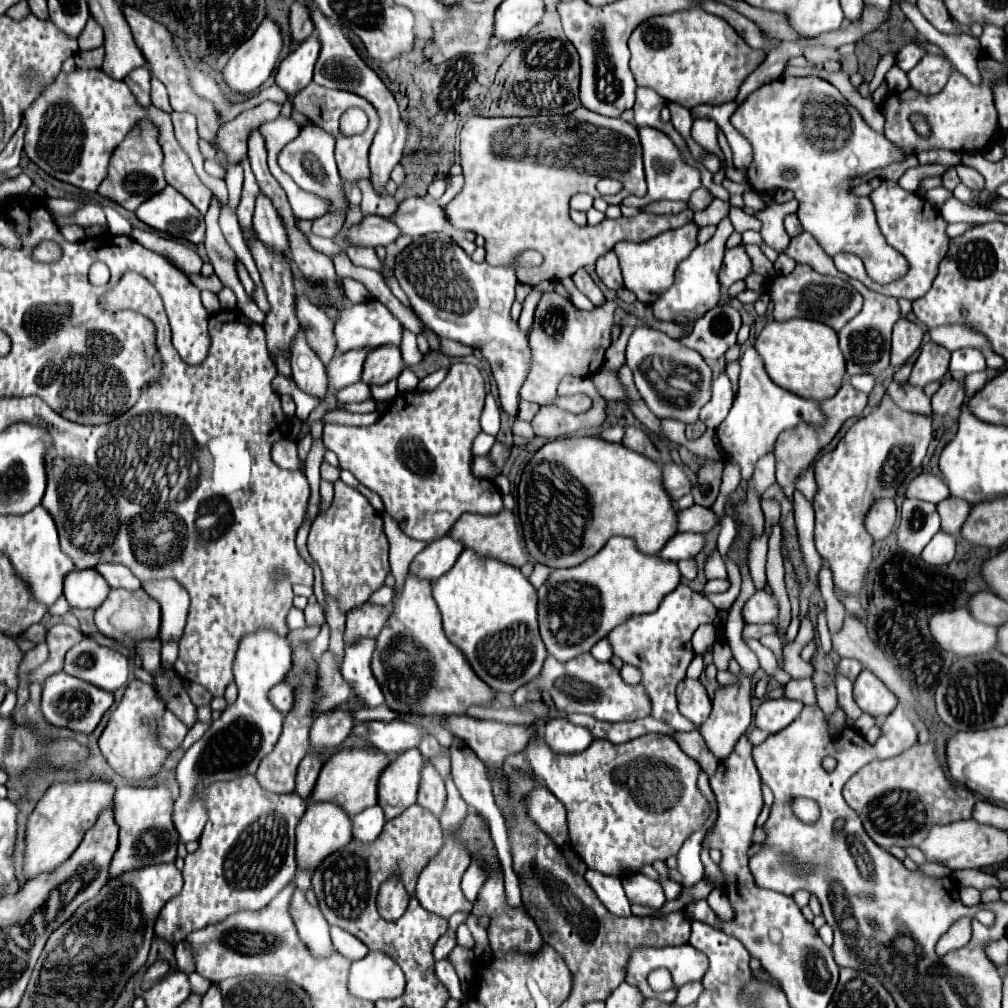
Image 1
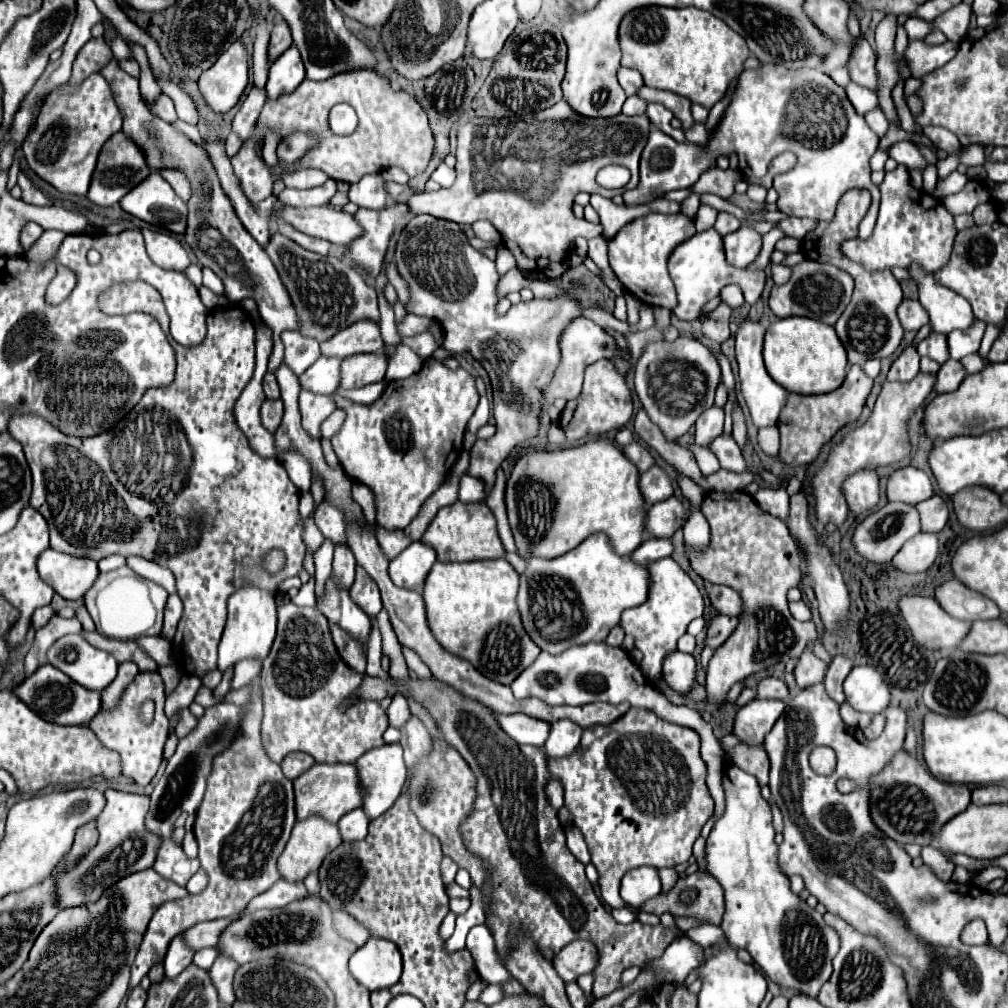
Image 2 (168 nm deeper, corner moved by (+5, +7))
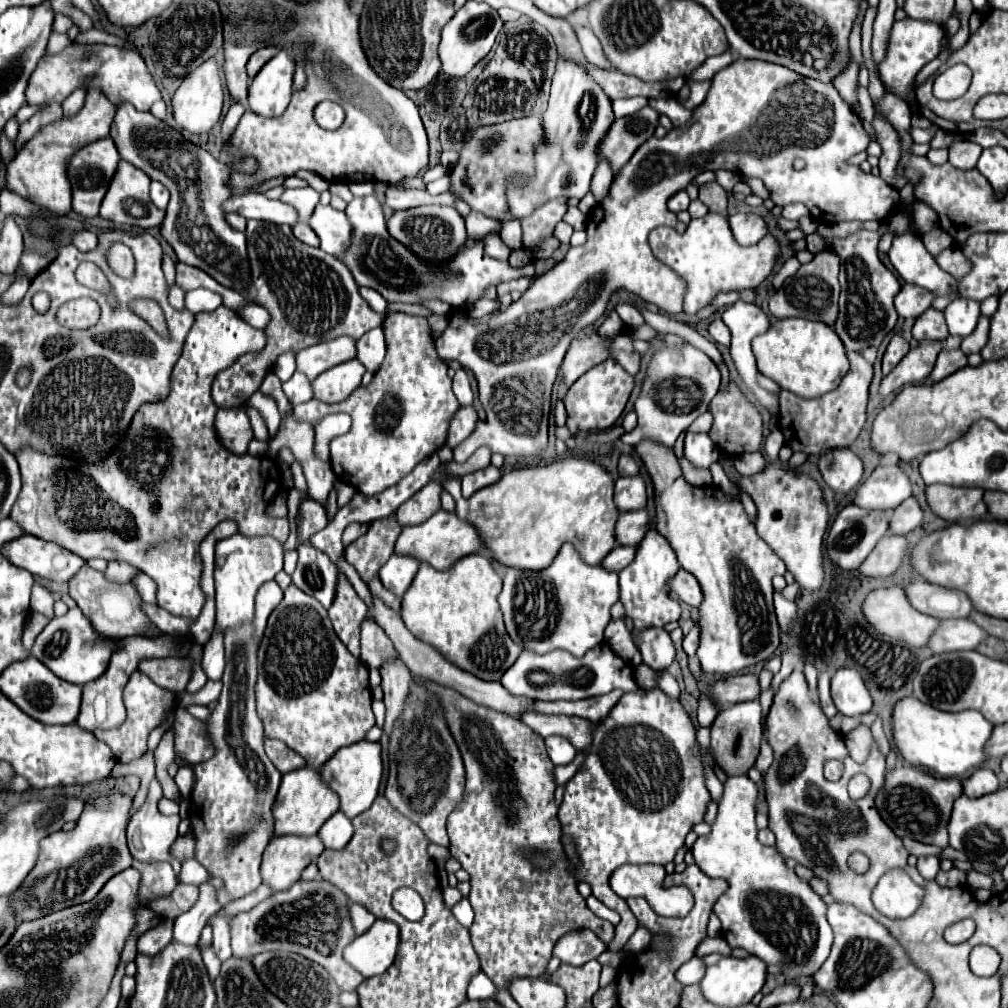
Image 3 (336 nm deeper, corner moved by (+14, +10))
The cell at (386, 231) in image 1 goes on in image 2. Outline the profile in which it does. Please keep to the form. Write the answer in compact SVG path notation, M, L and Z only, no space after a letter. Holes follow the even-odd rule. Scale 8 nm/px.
M284 206L282 212L276 212L276 216L282 216L282 220L294 224L294 228L302 230L308 236L324 238L340 246L350 244L362 232L352 214L334 210L332 206L320 206L320 208Z

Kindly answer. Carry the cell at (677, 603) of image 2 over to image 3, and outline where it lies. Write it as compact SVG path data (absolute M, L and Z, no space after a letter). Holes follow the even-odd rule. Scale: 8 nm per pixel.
M651 529L645 535L645 541L637 545L637 557L633 559L633 565L627 565L623 571L619 571L619 587L621 587L621 603L625 607L625 617L633 619L635 629L647 629L647 627L663 627L669 621L677 621L681 617L681 603L669 595L669 581L679 571L679 561L665 537Z

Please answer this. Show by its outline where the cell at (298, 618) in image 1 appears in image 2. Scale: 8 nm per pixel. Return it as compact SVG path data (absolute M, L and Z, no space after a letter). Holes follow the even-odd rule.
M292 602L278 608L278 634L272 644L270 656L262 662L262 698L264 698L264 720L262 720L262 742L268 756L274 762L282 762L288 752L302 750L310 754L317 763L334 764L334 762L354 762L364 752L382 746L382 734L388 728L386 712L378 700L356 698L356 692L366 674L358 676L350 672L330 636L330 626L326 616L318 608L296 606Z

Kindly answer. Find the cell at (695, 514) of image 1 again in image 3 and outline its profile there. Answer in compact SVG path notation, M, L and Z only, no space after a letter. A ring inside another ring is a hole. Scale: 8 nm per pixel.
M647 509L621 513L617 521L617 543L637 547L645 539L649 529L651 529L651 519Z

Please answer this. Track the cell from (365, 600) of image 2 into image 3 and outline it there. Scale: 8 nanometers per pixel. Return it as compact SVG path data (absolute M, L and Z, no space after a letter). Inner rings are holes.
M389 515L385 519L373 521L369 525L369 531L345 549L347 563L355 567L365 583L369 583L369 579L391 557L399 533L401 527L395 523L395 515Z

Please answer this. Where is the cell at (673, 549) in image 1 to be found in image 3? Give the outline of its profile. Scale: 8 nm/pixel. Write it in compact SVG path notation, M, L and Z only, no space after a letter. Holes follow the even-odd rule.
M617 545L613 549L613 553L609 553L609 557L605 557L605 561L601 565L605 565L605 569L613 569L613 571L621 571L625 569L633 559L635 559L635 547L629 545Z

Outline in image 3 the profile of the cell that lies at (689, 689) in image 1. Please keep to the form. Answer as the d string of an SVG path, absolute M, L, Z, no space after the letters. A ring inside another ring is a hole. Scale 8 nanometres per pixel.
M645 629L645 633L633 633L633 639L643 655L643 663L655 671L665 671L675 661L675 645L665 629Z

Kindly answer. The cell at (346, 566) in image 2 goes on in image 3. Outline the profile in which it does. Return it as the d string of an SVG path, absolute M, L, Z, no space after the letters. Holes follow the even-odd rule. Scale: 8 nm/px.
M351 523L347 525L347 529L343 531L343 547L347 547L349 543L353 543L357 537L367 533L367 523Z

